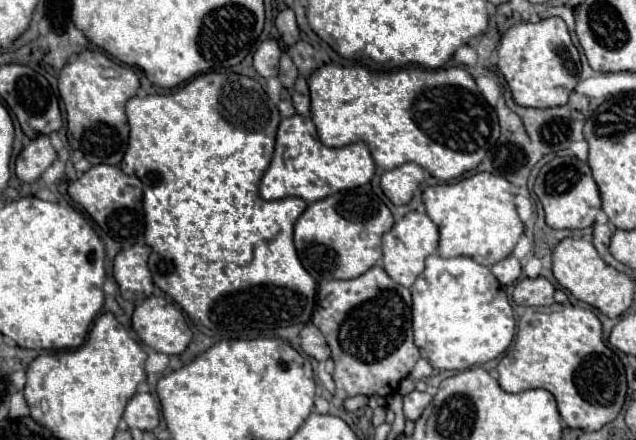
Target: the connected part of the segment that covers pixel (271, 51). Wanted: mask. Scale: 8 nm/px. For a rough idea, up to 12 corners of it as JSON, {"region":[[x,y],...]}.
{"region":[[264,41],[254,53],[254,69],[262,77],[278,75],[282,47]]}

